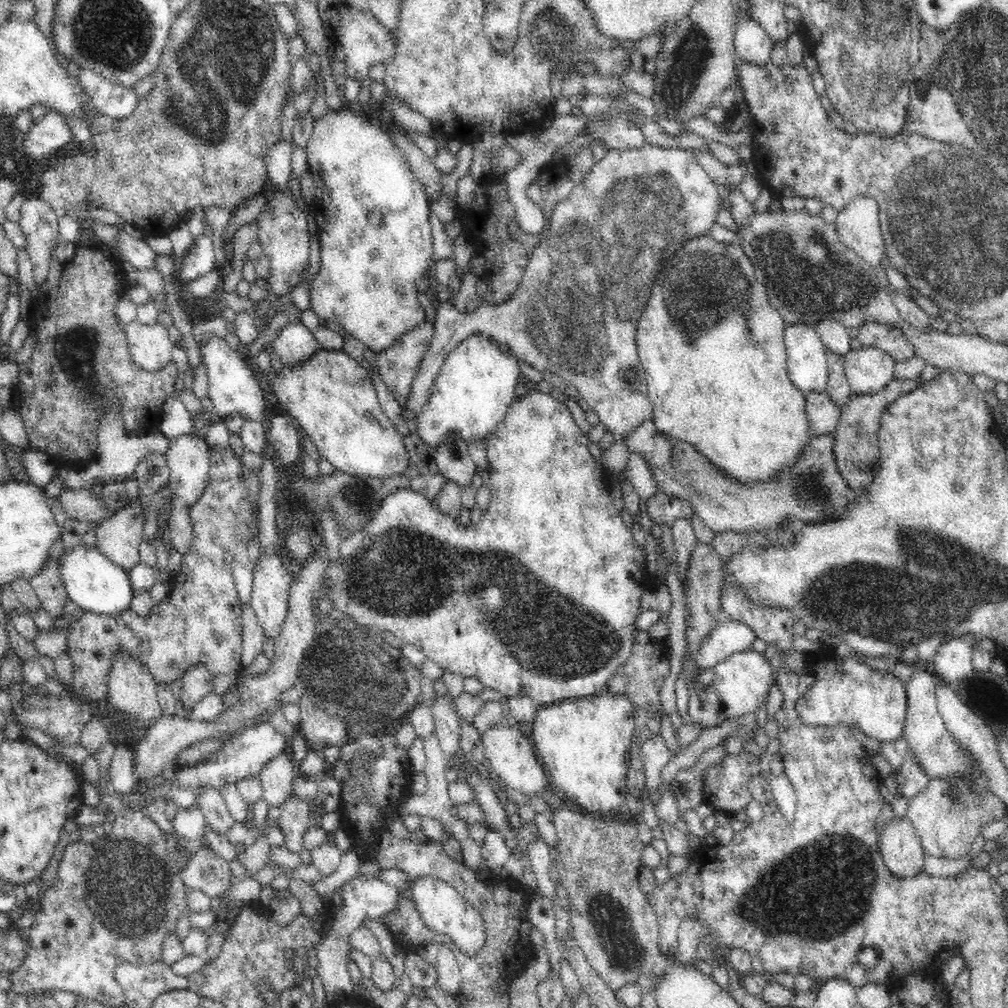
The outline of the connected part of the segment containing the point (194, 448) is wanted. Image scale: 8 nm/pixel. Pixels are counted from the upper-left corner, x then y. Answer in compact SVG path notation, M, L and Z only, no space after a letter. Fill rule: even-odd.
M181 435L169 440L165 453L169 467L169 488L174 495L184 499L186 506L194 506L209 483L210 450L212 448L196 435Z

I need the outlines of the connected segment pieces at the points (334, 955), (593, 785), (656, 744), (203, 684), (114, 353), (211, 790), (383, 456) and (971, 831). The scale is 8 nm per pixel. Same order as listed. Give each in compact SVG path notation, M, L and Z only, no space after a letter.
M379 874L374 879L365 879L363 876L357 875L348 881L339 892L343 900L343 907L334 914L331 929L324 933L320 945L317 947L319 965L314 971L320 995L323 995L323 1000L328 1004L343 1000L345 996L351 996L354 993L355 985L346 969L351 948L348 941L354 930L363 925L365 920L380 920L382 917L392 914L396 910L399 900L399 890L384 883Z
M606 694L562 699L558 703L540 706L533 720L533 741L537 757L548 777L550 788L571 806L590 814L630 817L625 801L626 773L630 766L630 748L635 718L630 701L624 696Z
M660 733L649 737L642 743L640 754L644 765L646 782L639 798L645 798L645 794L648 791L653 790L661 784L661 770L669 763L671 758Z
M204 665L190 667L180 679L183 708L194 710L206 694L214 691L213 675Z
M88 245L77 247L71 260L63 264L58 290L32 312L32 320L38 326L48 328L34 328L36 343L32 344L30 360L18 364L20 377L13 387L13 407L24 420L30 448L53 459L86 462L94 456L99 447L98 428L108 414L121 412L125 431L149 432L152 426L161 424L164 402L175 391L174 380L170 376L164 380L162 374L150 376L132 360L124 329L115 311L118 298L127 285L122 278L124 274L120 264L114 264Z
M206 784L206 790L202 794L195 791L198 804L205 820L216 833L225 836L231 828L237 826L234 819L228 811L228 806L220 794L220 789Z
M316 348L314 354L304 358L302 362L282 362L278 370L270 371L270 388L278 403L284 404L292 415L316 444L322 458L330 461L336 471L340 470L349 476L386 478L391 475L402 475L407 470L409 452L404 445L403 437L396 432L393 423L381 410L374 384L368 369L356 362L352 356L340 350Z
M968 760L966 770L959 774L934 776L928 786L908 800L907 817L921 839L928 856L962 859L971 853L971 848L980 834L982 826L993 826L1003 820L1005 802L977 780L980 778L974 762Z

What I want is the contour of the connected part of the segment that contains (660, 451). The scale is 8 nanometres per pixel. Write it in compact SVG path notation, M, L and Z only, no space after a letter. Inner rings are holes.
M644 422L638 426L634 436L630 437L630 453L642 452L646 456L646 462L650 464L650 471L654 478L657 478L659 490L663 490L672 496L688 499L694 507L696 514L715 534L725 531L736 531L738 533L750 533L757 531L767 534L776 530L782 523L790 519L798 526L800 523L818 522L819 519L827 518L828 515L842 514L846 510L846 500L850 502L855 496L855 491L851 489L844 478L839 474L835 462L834 436L832 434L813 437L806 454L798 460L794 470L788 470L782 474L782 478L777 481L770 481L769 484L740 485L730 481L730 477L720 473L718 469L711 465L702 454L695 450L695 446L686 442L679 442L674 438L658 433L654 422Z

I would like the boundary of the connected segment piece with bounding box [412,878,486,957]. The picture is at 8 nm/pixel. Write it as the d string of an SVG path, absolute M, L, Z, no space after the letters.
M424 878L418 880L412 888L412 895L416 901L418 911L422 913L422 919L426 927L438 934L448 935L457 948L468 957L474 957L482 949L486 940L485 923L482 916L470 905L450 884L438 881L438 878Z

